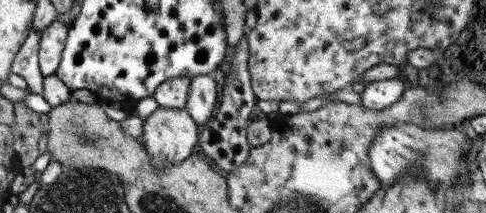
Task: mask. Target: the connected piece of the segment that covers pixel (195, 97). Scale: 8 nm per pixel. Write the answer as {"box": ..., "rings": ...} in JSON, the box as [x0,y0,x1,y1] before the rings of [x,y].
{"box":[185,75,219,125],"rings":[[[200,75],[190,80],[185,110],[198,125],[206,123],[215,110],[216,89],[219,84],[214,83],[212,75]]]}

